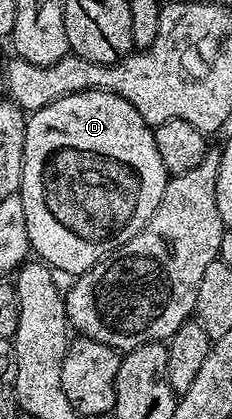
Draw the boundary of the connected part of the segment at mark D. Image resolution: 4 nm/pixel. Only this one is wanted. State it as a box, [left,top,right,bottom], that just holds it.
[20,91,168,277]

